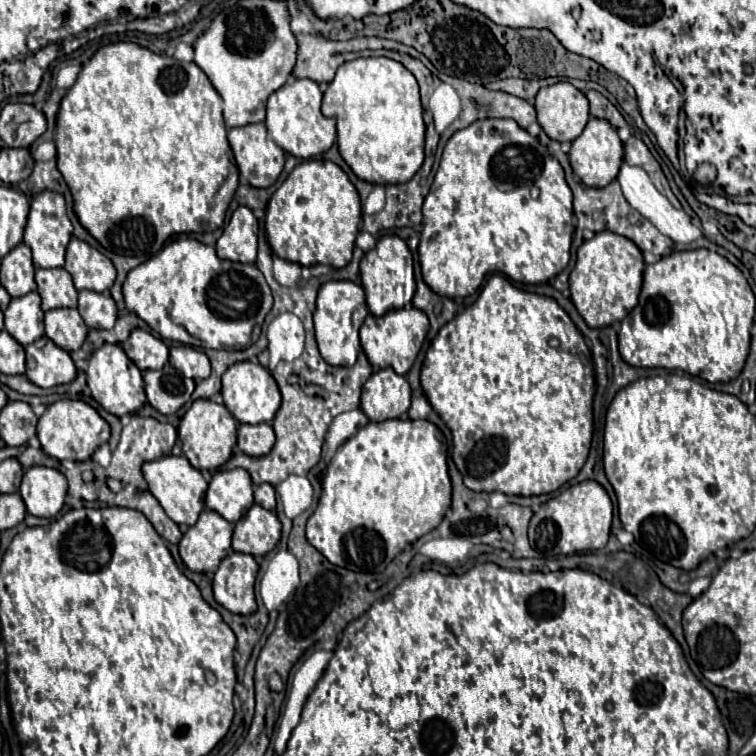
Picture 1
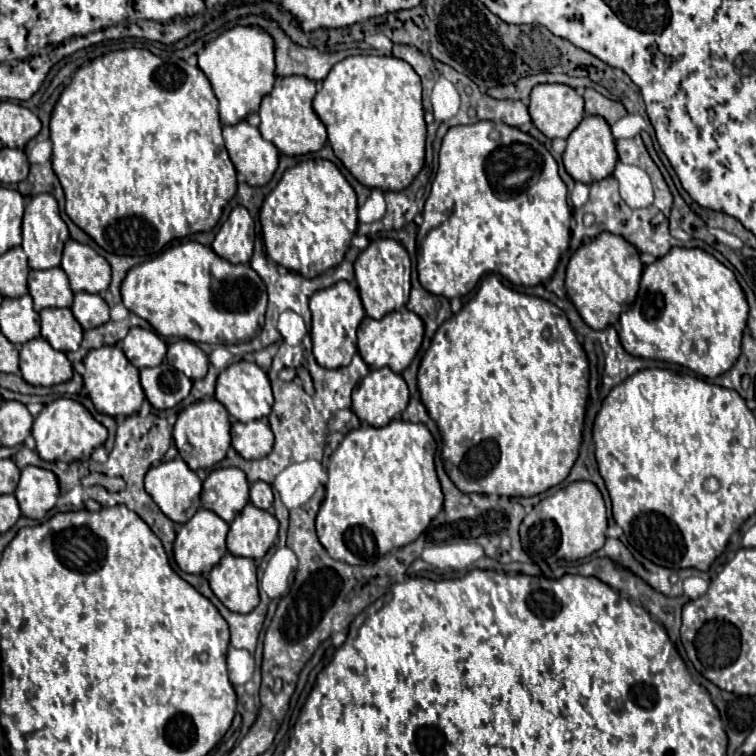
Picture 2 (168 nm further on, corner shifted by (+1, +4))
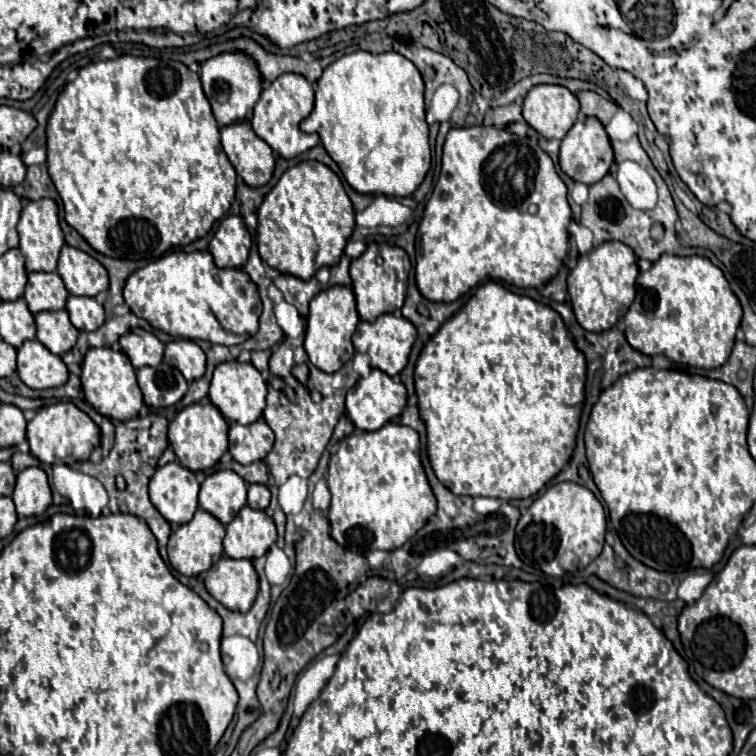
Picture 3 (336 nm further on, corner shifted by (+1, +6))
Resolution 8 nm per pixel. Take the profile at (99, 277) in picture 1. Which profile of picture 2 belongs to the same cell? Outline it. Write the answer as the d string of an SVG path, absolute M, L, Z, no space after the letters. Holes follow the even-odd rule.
M76 240L64 244L62 270L68 274L74 292L98 294L110 286L110 266L90 246Z

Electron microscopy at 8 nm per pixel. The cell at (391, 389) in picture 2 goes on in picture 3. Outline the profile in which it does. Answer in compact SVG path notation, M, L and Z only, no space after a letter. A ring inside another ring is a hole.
M374 368L370 376L360 378L358 384L346 396L346 416L354 422L358 430L366 430L366 432L378 430L392 418L400 416L404 406L406 406L406 386L390 378L386 372L380 372L378 368Z

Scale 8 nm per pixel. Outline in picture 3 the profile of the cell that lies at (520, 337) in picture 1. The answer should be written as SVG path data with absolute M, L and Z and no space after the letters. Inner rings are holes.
M498 282L480 284L466 306L428 340L415 366L415 391L428 430L428 458L434 474L454 494L502 500L536 496L574 452L584 380L584 354L572 344L556 310L518 296Z

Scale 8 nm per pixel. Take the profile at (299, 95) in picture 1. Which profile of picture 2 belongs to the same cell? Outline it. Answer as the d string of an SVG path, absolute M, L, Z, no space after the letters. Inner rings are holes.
M286 76L278 78L272 92L262 98L260 106L260 134L264 140L272 142L280 154L304 156L318 152L326 144L326 128L312 110L312 100L316 96L316 84L306 76Z

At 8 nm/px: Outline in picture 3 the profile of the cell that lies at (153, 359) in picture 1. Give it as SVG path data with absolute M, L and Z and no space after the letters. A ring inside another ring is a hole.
M134 328L120 338L120 350L130 358L134 368L158 366L164 356L164 344L142 328Z

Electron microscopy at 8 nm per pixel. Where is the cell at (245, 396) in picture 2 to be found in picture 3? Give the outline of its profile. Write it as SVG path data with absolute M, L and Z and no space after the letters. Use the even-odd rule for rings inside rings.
M238 360L232 362L222 362L216 366L212 384L210 384L210 400L212 404L232 422L238 424L252 424L258 418L262 418L262 412L266 408L266 382L260 376L260 372L252 364L242 364Z

